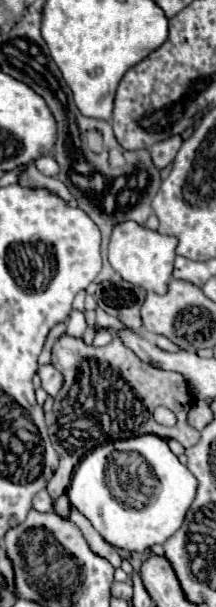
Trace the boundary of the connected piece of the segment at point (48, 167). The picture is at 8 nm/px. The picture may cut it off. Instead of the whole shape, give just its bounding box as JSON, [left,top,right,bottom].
[34,156,58,176]

